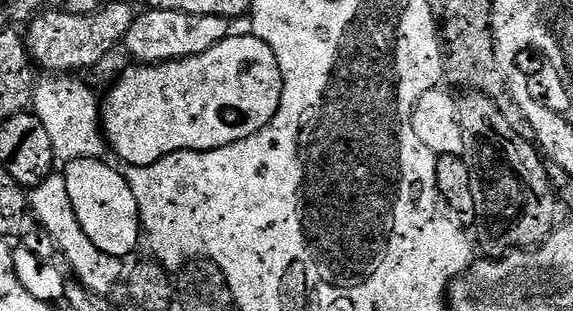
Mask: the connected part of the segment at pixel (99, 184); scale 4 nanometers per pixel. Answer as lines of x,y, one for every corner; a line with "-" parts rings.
78,158
75,161
65,162
64,176
68,183
68,199
72,203
72,211
80,223
84,235
88,235
91,246
104,251
104,255
109,257
126,259
126,256
137,247
138,241
140,245
144,237
144,230
142,221
138,218
136,195
132,195
132,187
128,183
125,172
121,168
113,169
107,161
106,159

